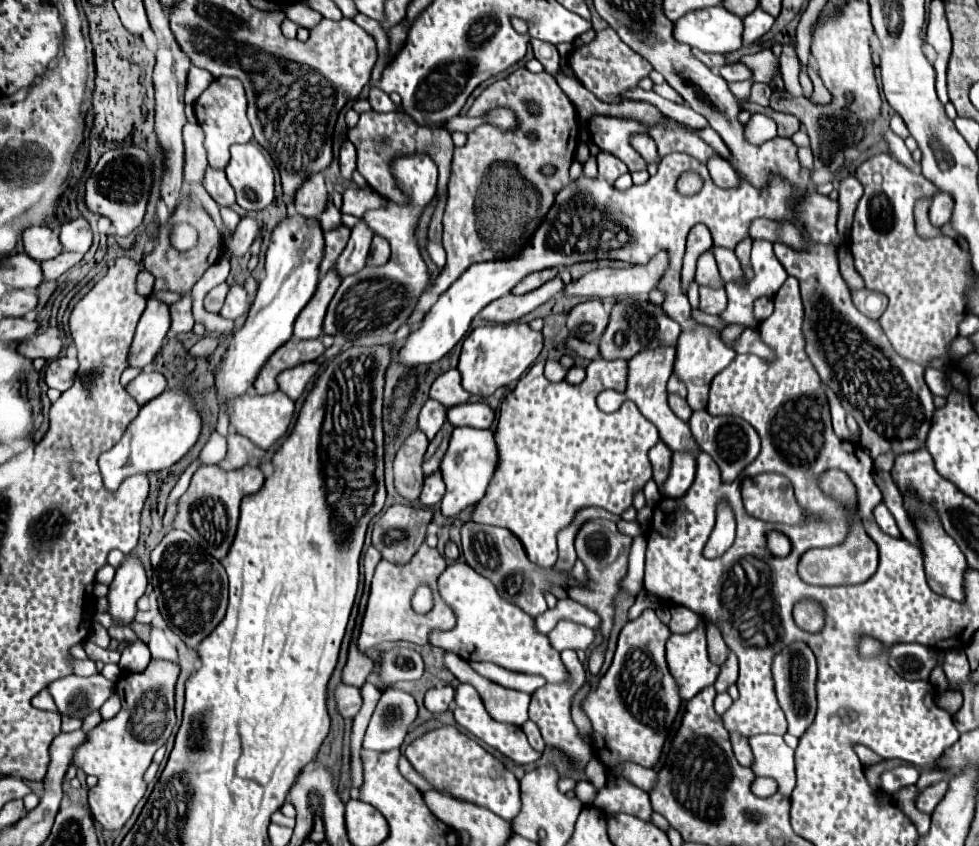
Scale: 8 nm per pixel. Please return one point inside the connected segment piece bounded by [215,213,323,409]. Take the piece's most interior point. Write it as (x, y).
(292, 265)

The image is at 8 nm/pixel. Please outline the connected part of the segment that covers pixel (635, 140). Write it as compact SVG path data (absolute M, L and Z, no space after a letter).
M637 133L637 135L631 137L631 145L649 163L649 169L647 171L651 175L655 175L657 173L657 147L655 147L655 141L651 137L647 137L645 133Z

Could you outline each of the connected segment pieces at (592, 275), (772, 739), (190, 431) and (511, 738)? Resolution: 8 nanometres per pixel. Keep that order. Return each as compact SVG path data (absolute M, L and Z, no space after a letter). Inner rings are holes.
M657 253L649 265L633 265L633 267L623 267L623 269L595 269L583 275L579 281L569 283L563 293L583 295L583 297L630 297L637 303L643 303L648 300L649 291L655 289L667 265L669 265L667 253Z
M755 735L749 743L753 751L751 771L755 775L773 777L778 783L778 792L790 798L796 785L793 749L789 749L779 735Z
M165 389L159 397L139 409L139 415L125 429L121 441L99 457L103 485L115 491L123 479L135 473L161 471L177 463L195 443L201 433L201 417L187 389Z
M459 683L457 689L455 689L455 699L457 699L457 709L453 711L455 713L455 721L465 727L469 733L473 733L477 739L485 741L489 747L501 751L505 757L509 757L511 761L515 761L517 765L531 765L537 761L537 753L535 749L529 745L527 737L521 727L515 727L515 725L507 725L507 723L495 723L489 713L485 711L483 701L477 693L477 689L469 683Z

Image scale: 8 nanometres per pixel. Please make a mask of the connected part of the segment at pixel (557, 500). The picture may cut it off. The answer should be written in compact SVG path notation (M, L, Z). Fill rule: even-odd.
M595 359L587 365L583 383L571 385L567 381L551 383L543 375L543 361L537 361L525 377L521 377L501 403L501 415L495 429L495 443L499 449L499 465L495 479L487 487L485 497L477 503L471 521L497 525L509 529L521 543L529 557L539 567L553 567L557 561L557 533L567 527L581 507L597 505L615 515L623 513L633 503L633 493L643 489L651 479L651 463L647 451L659 441L657 427L647 421L637 405L629 399L615 413L603 413L595 399L603 389L625 393L627 361Z

